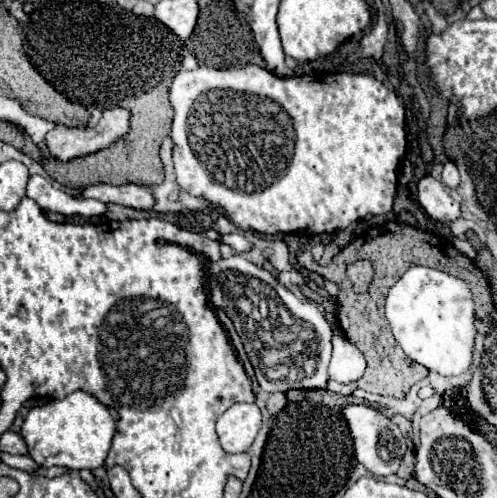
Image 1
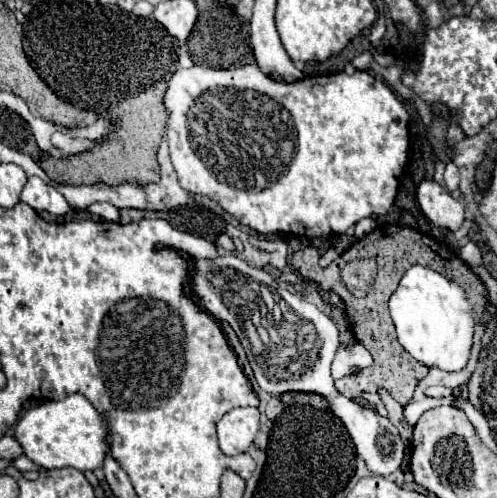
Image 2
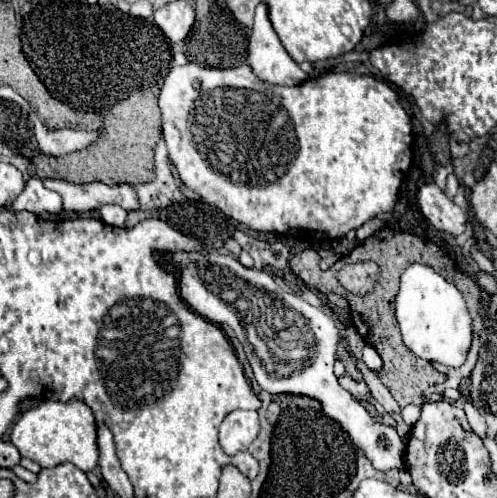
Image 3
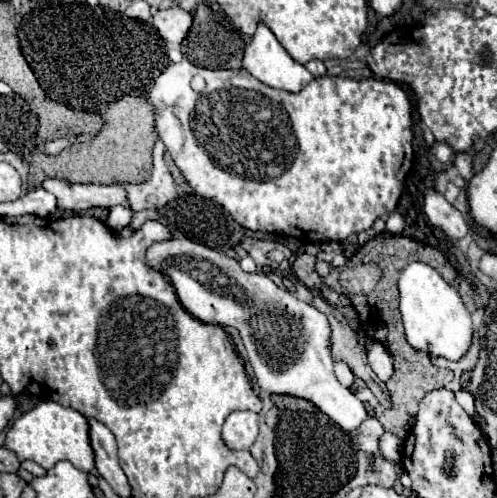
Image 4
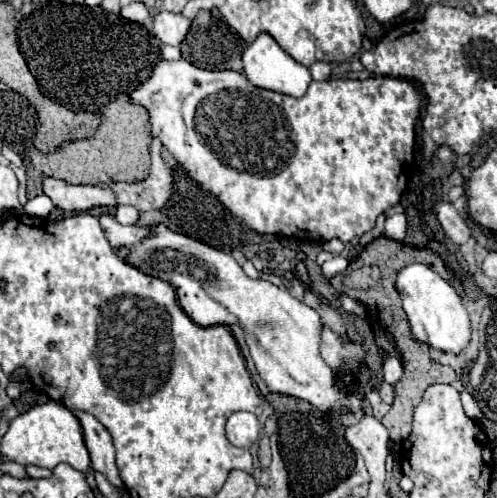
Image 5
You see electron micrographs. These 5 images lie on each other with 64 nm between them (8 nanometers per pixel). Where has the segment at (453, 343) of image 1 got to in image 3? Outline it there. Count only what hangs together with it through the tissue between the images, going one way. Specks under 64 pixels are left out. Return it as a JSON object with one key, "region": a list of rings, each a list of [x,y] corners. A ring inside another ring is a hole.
{"region":[[[410,264],[400,276],[396,318],[404,344],[428,362],[462,366],[472,342],[472,318],[460,290],[426,264]]]}

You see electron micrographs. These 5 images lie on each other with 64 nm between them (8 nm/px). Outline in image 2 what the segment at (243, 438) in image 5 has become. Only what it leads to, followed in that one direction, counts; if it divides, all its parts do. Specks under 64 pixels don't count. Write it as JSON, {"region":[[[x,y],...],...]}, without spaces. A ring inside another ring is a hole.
{"region":[[[234,408],[226,412],[218,422],[220,450],[228,456],[236,456],[248,450],[260,428],[258,408]]]}

